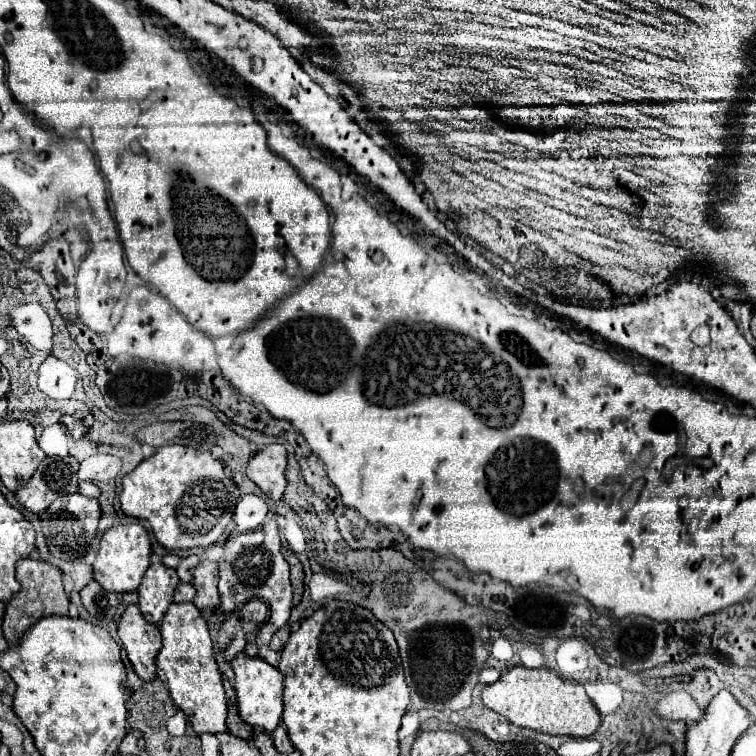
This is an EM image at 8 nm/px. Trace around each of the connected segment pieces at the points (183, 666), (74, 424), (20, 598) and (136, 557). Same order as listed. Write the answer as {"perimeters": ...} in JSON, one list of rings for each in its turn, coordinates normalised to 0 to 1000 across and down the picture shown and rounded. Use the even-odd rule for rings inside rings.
{"perimeters":[[[[226,799],[213,820],[213,841],[216,857],[208,865],[208,884],[221,897],[224,918],[237,939],[245,942],[255,966],[261,971],[279,968],[292,971],[300,966],[300,929],[298,913],[292,905],[292,892],[287,876],[282,870],[282,847],[274,833],[274,823],[258,799]]],[[[83,550],[81,558],[89,563],[91,574],[94,574],[99,582],[104,582],[104,579],[112,577],[112,563],[110,563],[107,556],[99,556],[99,553],[94,553],[94,550]]],[[[30,738],[22,746],[22,767],[28,772],[28,780],[7,799],[7,815],[4,815],[4,839],[12,852],[20,852],[25,841],[36,831],[41,831],[52,817],[67,815],[67,812],[89,812],[91,791],[86,786],[83,770],[81,770],[81,754],[60,741],[46,738]]],[[[157,693],[136,704],[131,717],[131,730],[123,743],[123,765],[142,783],[179,783],[187,772],[192,754],[197,751],[200,720],[197,706],[187,693]]]]}

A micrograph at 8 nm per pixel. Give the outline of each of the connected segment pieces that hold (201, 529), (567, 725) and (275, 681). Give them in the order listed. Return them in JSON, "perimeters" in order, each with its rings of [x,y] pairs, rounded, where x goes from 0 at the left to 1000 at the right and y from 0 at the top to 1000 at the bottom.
{"perimeters":[[[[213,590],[163,632],[157,664],[168,683],[194,688],[210,720],[221,728],[274,725],[287,720],[308,685],[313,643],[300,632],[295,614],[279,598],[250,590]]],[[[679,881],[679,884],[668,886],[663,892],[660,902],[655,902],[649,907],[642,907],[636,923],[639,923],[639,931],[644,937],[649,937],[652,942],[668,947],[681,960],[702,963],[702,966],[721,968],[721,971],[750,971],[750,974],[758,974],[758,976],[779,976],[782,971],[790,968],[790,963],[795,958],[792,939],[784,934],[784,929],[774,918],[774,910],[769,905],[763,905],[763,902],[753,902],[753,899],[739,897],[737,889],[726,886],[726,884],[702,886],[702,884],[694,884],[694,881]]],[[[324,862],[311,868],[306,873],[308,889],[311,889],[311,915],[313,915],[313,934],[316,934],[316,947],[321,955],[327,955],[335,963],[345,963],[356,971],[361,971],[369,960],[372,942],[374,942],[374,894],[366,884],[356,881],[348,870],[332,870]]]]}

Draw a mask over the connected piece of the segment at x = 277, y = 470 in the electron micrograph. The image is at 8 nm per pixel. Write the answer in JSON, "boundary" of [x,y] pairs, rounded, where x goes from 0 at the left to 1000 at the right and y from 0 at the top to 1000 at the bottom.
{"boundary":[[[356,587],[351,595],[343,595],[327,614],[327,630],[353,653],[358,661],[372,661],[380,635],[380,595],[372,587]]]}

